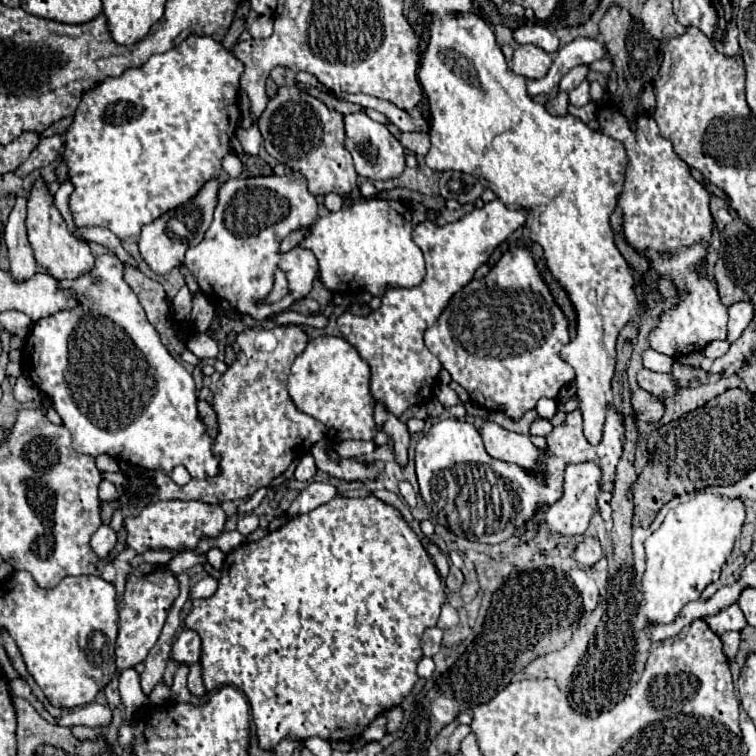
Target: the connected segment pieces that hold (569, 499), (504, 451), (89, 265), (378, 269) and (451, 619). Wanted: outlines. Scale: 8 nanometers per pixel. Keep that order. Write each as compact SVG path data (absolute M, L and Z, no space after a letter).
M593 461L579 463L579 465L567 465L565 477L563 477L563 495L555 505L551 505L545 511L545 523L551 527L551 531L561 535L583 535L593 513L597 511L597 495L599 495L599 465Z
M483 421L481 437L483 437L487 453L493 459L499 459L505 463L515 463L521 469L527 469L529 473L543 477L543 469L539 467L539 459L541 459L543 451L531 443L529 435L511 433L511 431L501 429L497 423Z
M43 177L33 181L31 193L27 197L27 233L37 263L41 263L55 279L77 279L79 275L93 269L93 255L89 243L75 237L67 229L65 219L53 205L53 195L49 193L49 185Z
M367 199L319 217L299 247L313 251L317 257L319 279L327 291L349 295L365 289L381 299L387 289L411 289L423 281L425 261L421 249L411 241L411 231L411 213L403 203Z
M445 603L445 605L441 607L441 615L439 615L437 627L449 629L449 627L455 627L455 625L457 625L457 611L455 611L449 603Z

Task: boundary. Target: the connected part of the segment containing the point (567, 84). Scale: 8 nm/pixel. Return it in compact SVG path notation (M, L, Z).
M581 65L581 67L575 67L575 69L571 69L567 75L563 75L563 79L561 79L561 83L559 83L559 89L561 91L573 91L583 79L585 79L585 75L587 75L587 67L585 65Z

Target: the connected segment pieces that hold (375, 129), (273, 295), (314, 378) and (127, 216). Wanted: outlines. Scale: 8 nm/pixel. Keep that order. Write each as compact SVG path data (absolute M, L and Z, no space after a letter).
M353 113L343 117L345 125L345 149L353 155L355 171L361 177L367 179L395 179L405 169L405 151L403 145L389 133L389 129L373 119L369 119L365 113Z
M277 269L277 271L275 271L275 287L273 287L273 291L269 293L269 297L267 297L267 303L279 301L281 297L287 295L287 291L289 291L289 289L287 289L287 279L285 279L283 271Z
M321 335L309 341L307 349L291 367L287 391L301 413L315 417L327 427L325 435L333 443L345 439L371 441L377 433L377 423L373 419L375 401L369 391L369 365L345 339Z
M191 35L181 45L177 45L175 49L171 49L171 51L167 51L163 55L153 55L141 69L127 69L121 77L107 79L101 85L97 85L93 91L85 93L81 103L79 103L79 107L77 107L77 111L75 111L75 123L69 127L69 131L65 135L65 157L67 157L67 163L69 163L71 183L75 185L75 191L73 191L71 199L69 199L75 225L107 227L121 241L137 243L143 225L153 223L165 211L175 209L175 207L187 203L203 187L205 181L209 181L211 177L219 177L223 173L221 159L229 153L229 139L235 135L235 129L237 129L237 119L239 119L237 91L239 91L239 77L241 77L241 73L243 73L241 61L237 61L233 57L233 53L225 51L221 43L215 43L209 37Z

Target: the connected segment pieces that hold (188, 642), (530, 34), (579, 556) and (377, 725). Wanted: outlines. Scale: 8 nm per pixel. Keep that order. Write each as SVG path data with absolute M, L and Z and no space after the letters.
M181 631L181 635L177 637L177 641L173 643L171 649L171 659L175 663L185 663L185 665L195 665L199 663L201 657L201 641L199 635L195 631Z
M523 24L523 27L519 27L513 33L513 37L519 45L531 43L531 45L537 45L537 47L545 49L547 53L555 53L559 49L559 37L555 33L551 33L544 24Z
M589 535L589 537L585 537L585 539L575 547L575 551L573 551L571 557L573 557L575 561L583 563L587 569L591 569L591 567L595 567L595 563L599 563L599 561L605 557L605 553L603 553L603 547L601 547L599 539L593 537L593 535Z
M387 713L379 715L379 717L365 729L363 737L365 737L367 743L371 743L371 741L381 741L381 739L385 737L385 715L387 715Z

